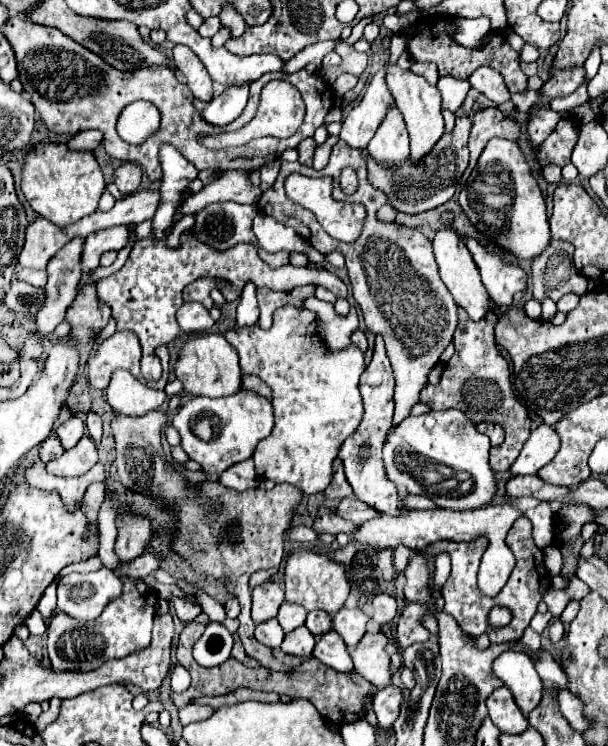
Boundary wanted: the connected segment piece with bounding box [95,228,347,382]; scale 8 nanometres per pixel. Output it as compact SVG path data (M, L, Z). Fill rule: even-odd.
M171 228L165 230L161 238L149 234L147 238L137 240L125 266L107 278L101 278L95 284L97 298L111 308L113 318L117 320L117 330L131 330L139 336L141 348L143 348L143 358L140 362L141 374L149 382L155 382L161 378L161 362L155 356L155 348L161 344L173 342L180 333L180 326L175 320L175 314L179 310L177 294L181 302L181 290L197 278L211 276L211 278L223 278L225 282L229 282L229 286L221 288L227 302L237 300L241 286L247 282L255 282L257 286L265 286L269 290L291 290L291 288L313 282L317 286L327 288L337 298L347 298L347 286L335 274L327 270L311 270L307 266L295 268L291 264L273 270L259 258L257 254L259 248L255 244L235 244L223 252L217 252L215 248L209 248L207 244L199 242L191 230L185 230L181 234L181 246L169 248L167 246L169 234L171 234Z

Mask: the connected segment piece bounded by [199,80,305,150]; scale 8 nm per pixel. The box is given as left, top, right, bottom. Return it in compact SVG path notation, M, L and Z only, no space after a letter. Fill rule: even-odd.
M271 80L263 90L261 90L261 102L259 102L259 110L255 114L255 118L241 126L239 130L233 130L233 132L221 132L221 134L201 134L199 136L199 144L203 144L205 148L211 148L211 150L223 150L223 148L231 148L231 146L241 146L241 144L247 144L249 140L253 138L259 138L259 136L275 136L275 138L289 138L293 136L301 124L303 124L303 118L305 118L305 104L301 100L301 94L299 90L289 84L289 82L283 82L283 80Z

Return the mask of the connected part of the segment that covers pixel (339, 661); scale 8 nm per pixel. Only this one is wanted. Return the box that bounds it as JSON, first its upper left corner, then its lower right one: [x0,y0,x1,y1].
[313,630,353,672]

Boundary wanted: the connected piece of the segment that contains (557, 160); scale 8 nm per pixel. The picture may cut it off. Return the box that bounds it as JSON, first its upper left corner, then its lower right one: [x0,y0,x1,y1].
[535,118,579,166]

